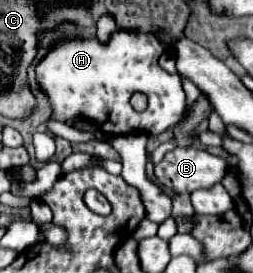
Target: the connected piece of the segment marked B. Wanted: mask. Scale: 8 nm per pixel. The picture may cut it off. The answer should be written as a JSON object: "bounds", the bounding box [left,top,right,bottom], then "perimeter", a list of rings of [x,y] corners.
{"bounds":[154,148,226,194],"perimeter":[[[174,148],[156,164],[154,176],[164,188],[170,188],[172,184],[178,194],[190,194],[192,190],[212,188],[222,182],[226,170],[226,160],[206,150]]]}

